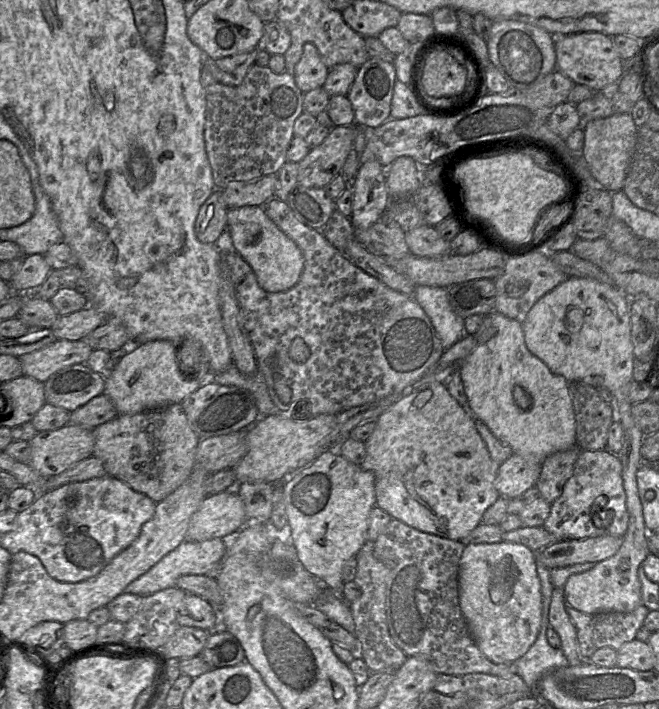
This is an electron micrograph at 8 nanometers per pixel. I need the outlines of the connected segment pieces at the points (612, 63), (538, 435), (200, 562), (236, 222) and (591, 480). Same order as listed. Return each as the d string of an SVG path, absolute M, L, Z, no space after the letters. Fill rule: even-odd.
M582 32L563 36L554 36L556 69L571 79L594 91L609 89L623 76L622 59L610 36L600 32Z
M495 311L483 316L480 328L473 336L475 347L458 370L467 397L466 407L473 417L483 421L496 438L511 447L513 453L535 456L542 462L551 454L577 446L575 413L568 381L552 373L528 350L522 324Z
M212 539L202 542L185 540L146 573L132 581L124 589L124 593L145 597L175 586L177 579L183 575L214 575L225 556L228 543L229 539Z
M242 206L227 211L227 229L231 250L237 252L252 268L259 286L266 292L287 291L297 284L304 268L304 258L296 243L265 213L261 206Z
M581 450L572 476L561 496L552 503L543 528L556 540L595 538L605 535L624 537L629 524L622 464L619 457L607 450Z

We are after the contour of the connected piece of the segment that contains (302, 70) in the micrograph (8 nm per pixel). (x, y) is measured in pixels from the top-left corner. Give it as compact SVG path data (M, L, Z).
M306 43L301 59L294 69L296 85L303 93L323 87L329 70L315 45Z

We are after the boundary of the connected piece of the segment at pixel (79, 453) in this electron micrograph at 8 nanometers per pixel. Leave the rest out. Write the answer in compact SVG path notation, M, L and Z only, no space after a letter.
M67 423L56 430L38 431L29 441L30 466L43 477L58 475L93 455L93 429Z

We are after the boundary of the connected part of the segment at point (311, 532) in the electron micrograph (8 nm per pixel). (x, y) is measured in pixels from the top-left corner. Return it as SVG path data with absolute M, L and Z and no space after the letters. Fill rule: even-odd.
M326 449L310 465L278 484L282 486L286 506L286 538L295 547L305 569L337 596L342 596L342 567L348 559L356 557L367 541L370 512L376 505L374 473L348 461L335 449Z

